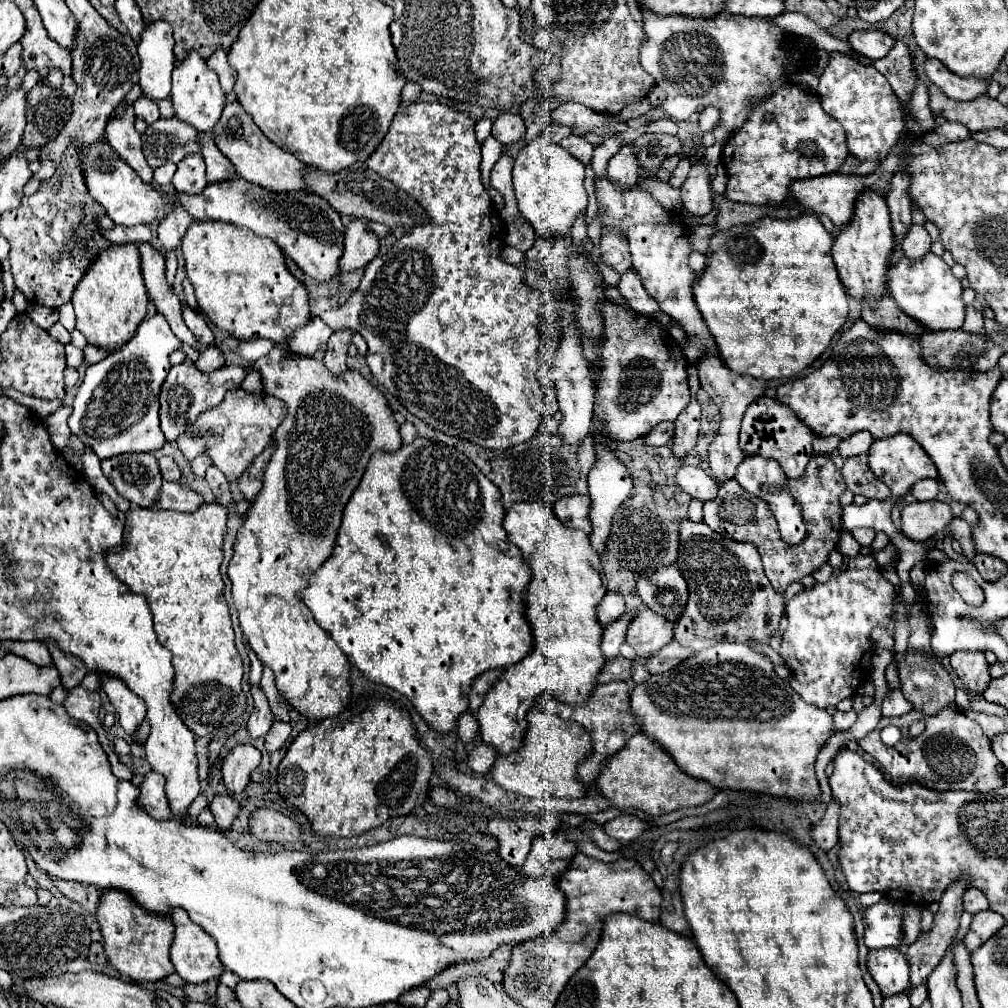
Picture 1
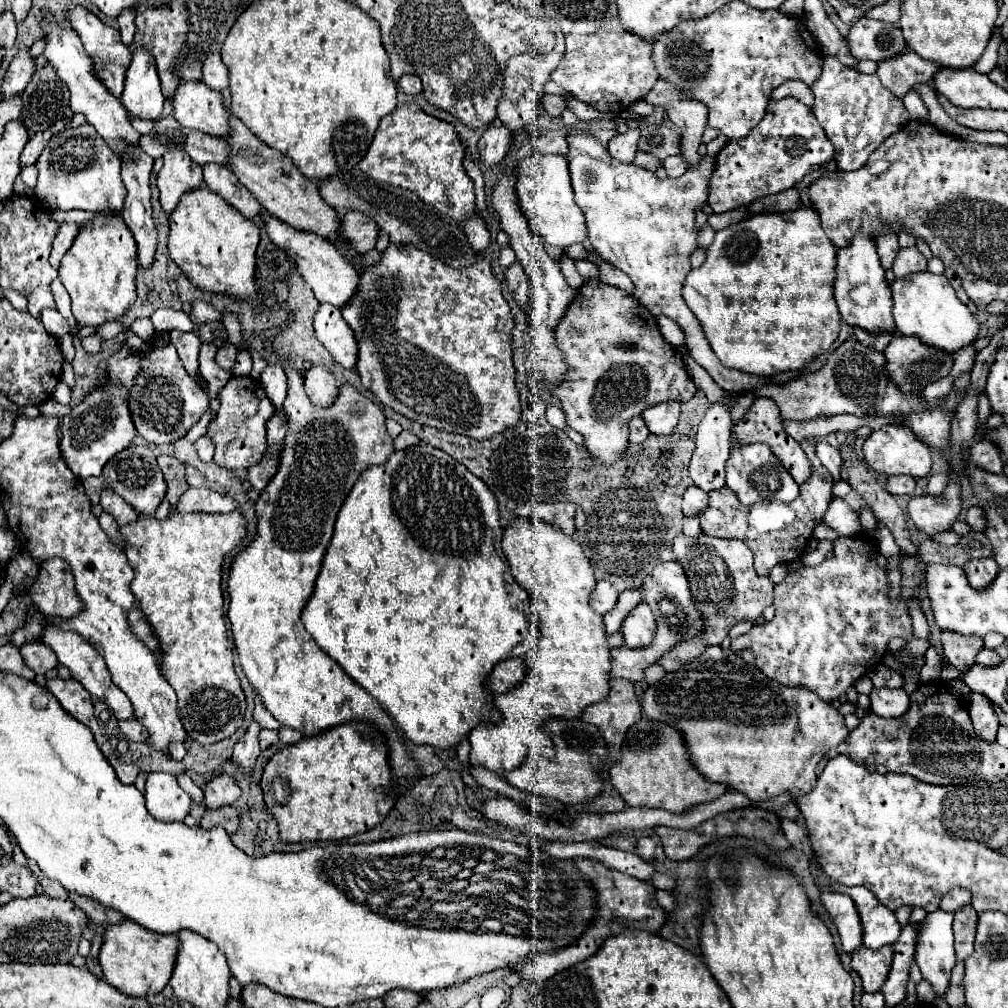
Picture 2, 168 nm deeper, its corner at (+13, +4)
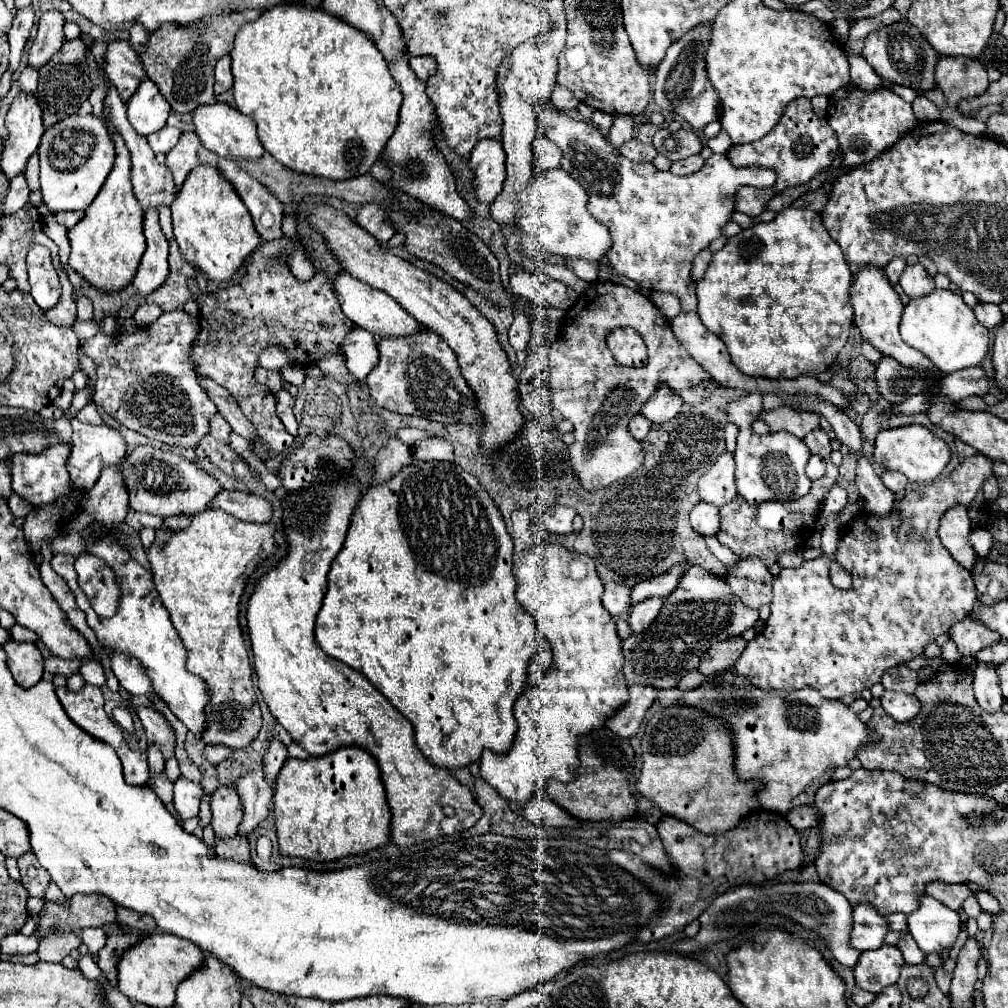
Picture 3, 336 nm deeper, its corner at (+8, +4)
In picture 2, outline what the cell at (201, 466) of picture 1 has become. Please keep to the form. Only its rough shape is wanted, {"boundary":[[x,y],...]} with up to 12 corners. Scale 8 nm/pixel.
{"boundary":[[202,435],[196,441],[196,449],[202,461],[212,461],[214,443]]}

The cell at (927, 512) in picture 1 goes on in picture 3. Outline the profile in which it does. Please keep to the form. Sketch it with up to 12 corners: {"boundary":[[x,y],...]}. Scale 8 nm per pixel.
{"boundary":[[967,505],[947,509],[939,519],[943,547],[965,569],[977,559],[969,543]]}

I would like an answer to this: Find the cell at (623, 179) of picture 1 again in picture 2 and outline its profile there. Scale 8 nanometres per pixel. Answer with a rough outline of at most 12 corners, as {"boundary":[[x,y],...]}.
{"boundary":[[628,129],[608,143],[608,151],[622,163],[632,163],[640,129]]}

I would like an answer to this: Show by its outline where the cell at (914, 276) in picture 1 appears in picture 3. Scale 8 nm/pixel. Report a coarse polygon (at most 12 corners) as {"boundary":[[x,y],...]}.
{"boundary":[[935,289],[903,309],[903,341],[941,373],[975,367],[987,327]]}

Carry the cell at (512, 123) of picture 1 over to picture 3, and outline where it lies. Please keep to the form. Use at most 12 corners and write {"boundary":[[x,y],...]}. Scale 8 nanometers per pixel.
{"boundary":[[501,139],[471,151],[477,199],[491,205],[505,181]]}

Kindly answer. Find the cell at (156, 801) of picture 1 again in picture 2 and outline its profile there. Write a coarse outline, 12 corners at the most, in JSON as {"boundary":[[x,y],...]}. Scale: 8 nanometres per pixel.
{"boundary":[[148,773],[146,807],[184,821],[190,797],[170,773]]}

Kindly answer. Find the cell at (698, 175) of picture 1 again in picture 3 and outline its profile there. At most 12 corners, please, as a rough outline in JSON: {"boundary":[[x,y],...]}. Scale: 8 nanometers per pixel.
{"boundary":[[711,23],[675,41],[653,99],[693,129],[719,119],[703,53]]}

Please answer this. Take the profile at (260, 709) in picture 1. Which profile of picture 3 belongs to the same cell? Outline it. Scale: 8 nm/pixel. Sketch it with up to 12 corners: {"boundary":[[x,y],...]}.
{"boundary":[[263,767],[237,779],[243,821],[239,833],[249,835],[267,817],[273,791]]}

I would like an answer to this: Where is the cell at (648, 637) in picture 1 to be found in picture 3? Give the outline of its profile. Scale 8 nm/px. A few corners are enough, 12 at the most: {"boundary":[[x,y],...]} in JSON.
{"boundary":[[649,597],[627,617],[633,633],[643,633],[659,615],[663,599]]}

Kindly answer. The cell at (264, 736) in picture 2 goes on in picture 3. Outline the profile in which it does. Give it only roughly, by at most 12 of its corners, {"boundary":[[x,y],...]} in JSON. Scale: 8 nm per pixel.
{"boundary":[[271,737],[265,751],[265,779],[275,775],[287,761],[283,741]]}

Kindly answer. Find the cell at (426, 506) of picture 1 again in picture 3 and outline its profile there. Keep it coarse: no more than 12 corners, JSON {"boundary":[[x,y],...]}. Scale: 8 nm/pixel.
{"boundary":[[481,481],[359,499],[315,639],[457,769],[537,651]]}

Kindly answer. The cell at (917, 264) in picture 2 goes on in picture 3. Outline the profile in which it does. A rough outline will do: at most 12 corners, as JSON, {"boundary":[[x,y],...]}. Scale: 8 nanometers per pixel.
{"boundary":[[921,263],[907,265],[899,285],[909,297],[935,289],[933,277]]}

